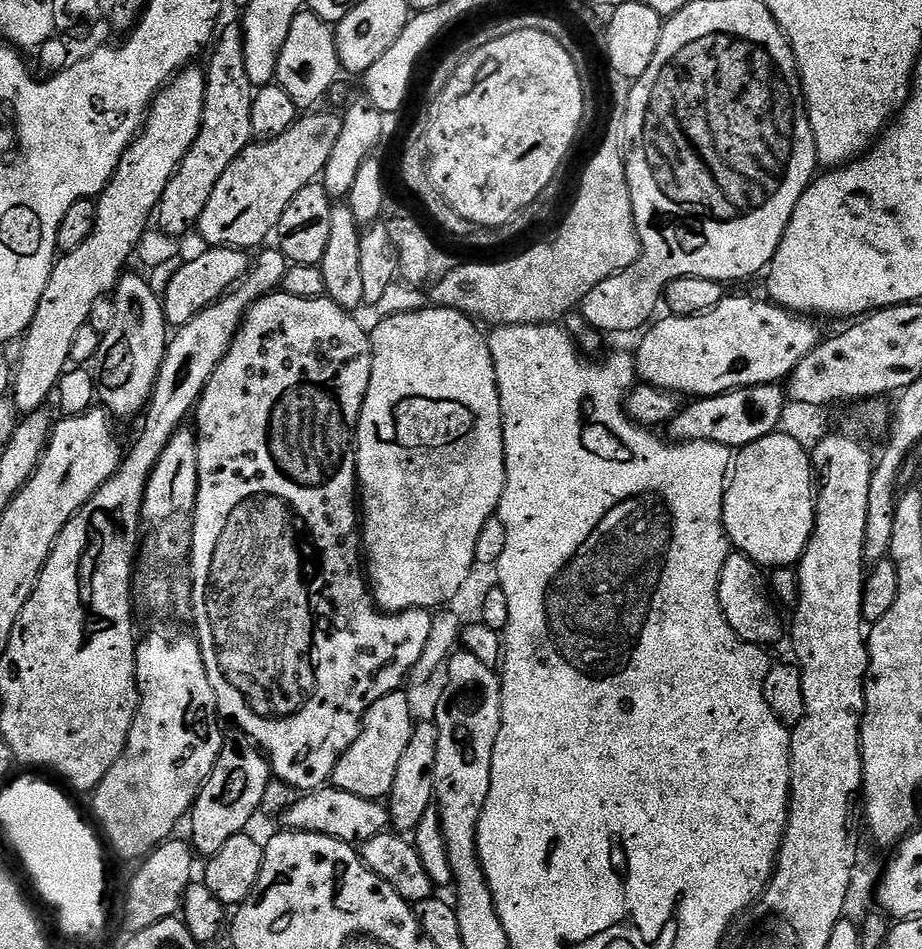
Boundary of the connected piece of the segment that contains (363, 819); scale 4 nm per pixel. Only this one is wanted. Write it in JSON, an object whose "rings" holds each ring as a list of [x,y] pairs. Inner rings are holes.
{"rings":[[[331,786],[315,788],[314,791],[301,795],[290,807],[279,813],[278,820],[284,823],[281,825],[287,831],[322,834],[353,846],[362,845],[390,828],[387,807],[381,801],[358,798],[358,794],[346,794],[346,790]]]}

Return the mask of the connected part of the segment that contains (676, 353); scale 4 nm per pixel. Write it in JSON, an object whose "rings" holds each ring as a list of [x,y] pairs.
{"rings":[[[728,294],[718,302],[716,308],[700,316],[678,317],[668,314],[665,317],[665,320],[657,319],[639,337],[640,345],[634,351],[636,374],[643,383],[652,384],[664,392],[674,392],[681,398],[717,396],[723,392],[733,392],[735,388],[780,384],[787,381],[798,362],[802,362],[802,358],[806,358],[806,354],[810,354],[810,350],[814,350],[822,339],[822,333],[816,329],[815,319],[804,314],[793,314],[767,299],[755,300],[752,296]]]}

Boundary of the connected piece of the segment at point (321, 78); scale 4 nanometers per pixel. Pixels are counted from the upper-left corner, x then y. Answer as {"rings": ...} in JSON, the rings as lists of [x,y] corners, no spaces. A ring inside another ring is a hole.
{"rings":[[[302,10],[290,22],[290,34],[278,54],[278,70],[275,83],[295,102],[297,109],[312,110],[342,76],[338,46],[333,25],[318,18],[313,12]]]}

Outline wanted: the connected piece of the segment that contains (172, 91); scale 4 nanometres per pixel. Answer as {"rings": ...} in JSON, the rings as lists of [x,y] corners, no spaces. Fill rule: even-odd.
{"rings":[[[189,66],[176,73],[152,99],[152,107],[148,109],[140,135],[124,151],[114,170],[112,180],[96,200],[94,230],[90,230],[90,238],[86,238],[86,242],[82,242],[78,250],[61,255],[53,264],[50,282],[46,282],[46,294],[42,294],[42,302],[38,302],[38,310],[19,345],[21,346],[20,361],[17,359],[14,364],[10,399],[16,405],[17,413],[41,411],[47,405],[44,403],[47,402],[48,396],[50,400],[55,393],[56,385],[60,383],[61,376],[70,364],[70,346],[74,346],[74,334],[78,334],[78,330],[82,330],[82,326],[88,322],[90,310],[94,310],[94,302],[98,302],[98,298],[108,296],[116,287],[116,283],[125,271],[124,263],[131,256],[133,258],[137,255],[140,240],[153,223],[154,213],[160,206],[160,199],[170,178],[174,178],[190,146],[194,146],[194,138],[198,138],[198,130],[202,126],[202,110],[206,98],[204,81],[206,72],[203,67],[196,67]]]}

